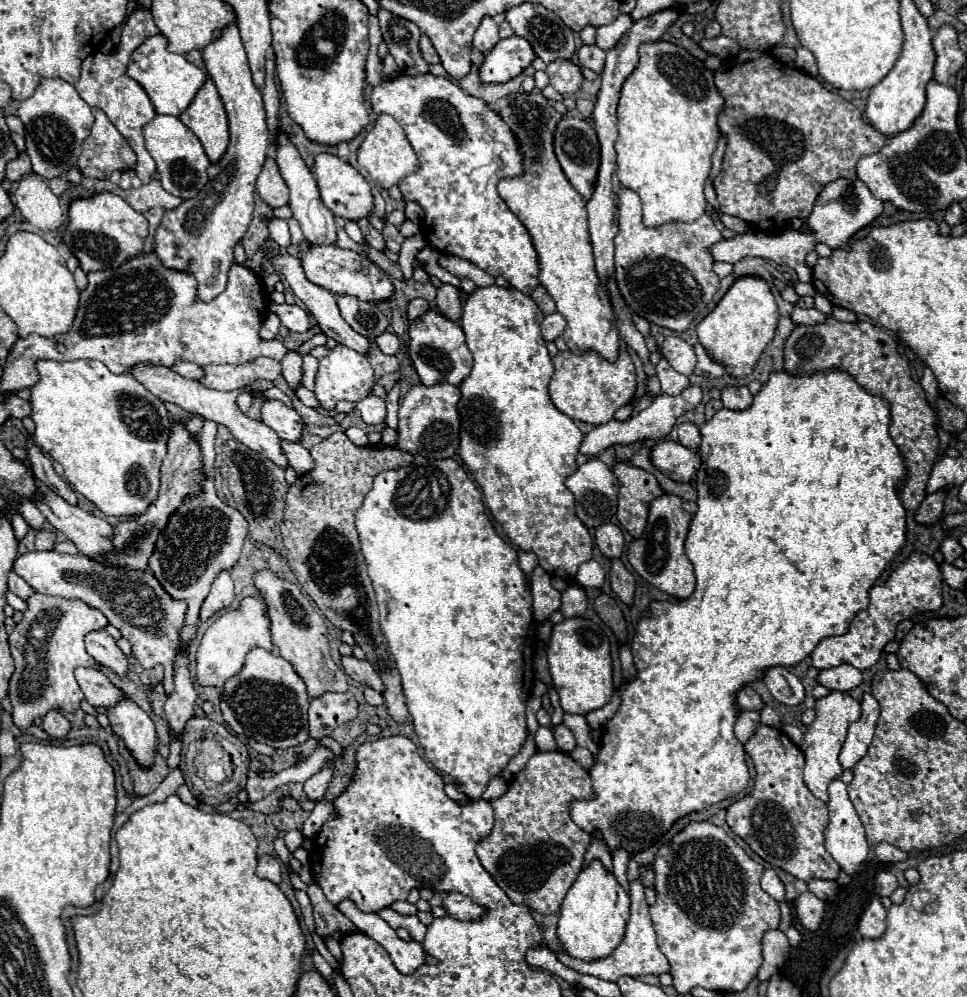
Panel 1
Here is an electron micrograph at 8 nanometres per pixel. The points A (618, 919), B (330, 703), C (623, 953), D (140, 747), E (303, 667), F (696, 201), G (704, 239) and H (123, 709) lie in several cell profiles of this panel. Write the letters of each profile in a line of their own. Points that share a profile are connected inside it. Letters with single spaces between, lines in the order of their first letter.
A
B
C
D H
E
F
G

